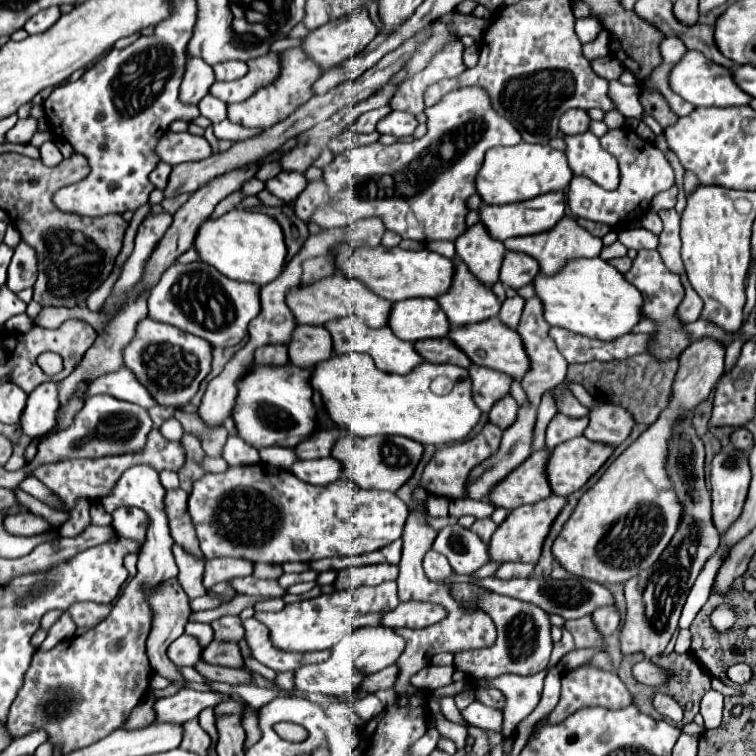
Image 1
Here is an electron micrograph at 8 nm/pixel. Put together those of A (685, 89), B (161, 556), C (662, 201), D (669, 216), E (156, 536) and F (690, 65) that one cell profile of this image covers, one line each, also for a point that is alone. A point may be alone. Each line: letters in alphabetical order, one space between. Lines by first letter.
A F
B E
C
D

